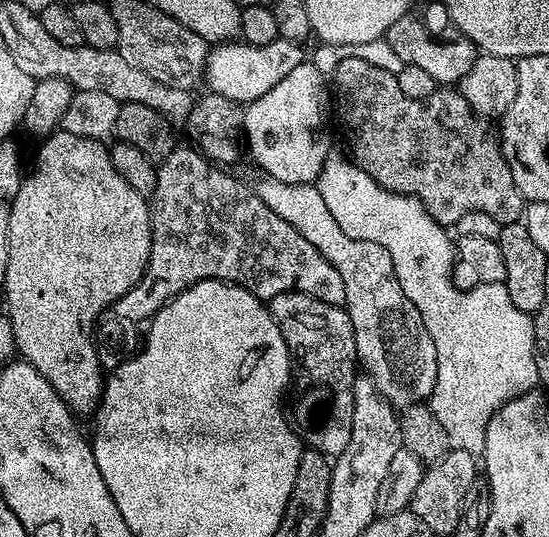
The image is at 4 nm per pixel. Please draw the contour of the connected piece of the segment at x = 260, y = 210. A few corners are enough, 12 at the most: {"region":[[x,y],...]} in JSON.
{"region":[[199,149],[159,159],[152,254],[99,316],[124,356],[169,300],[230,282],[343,306],[338,271]]}

